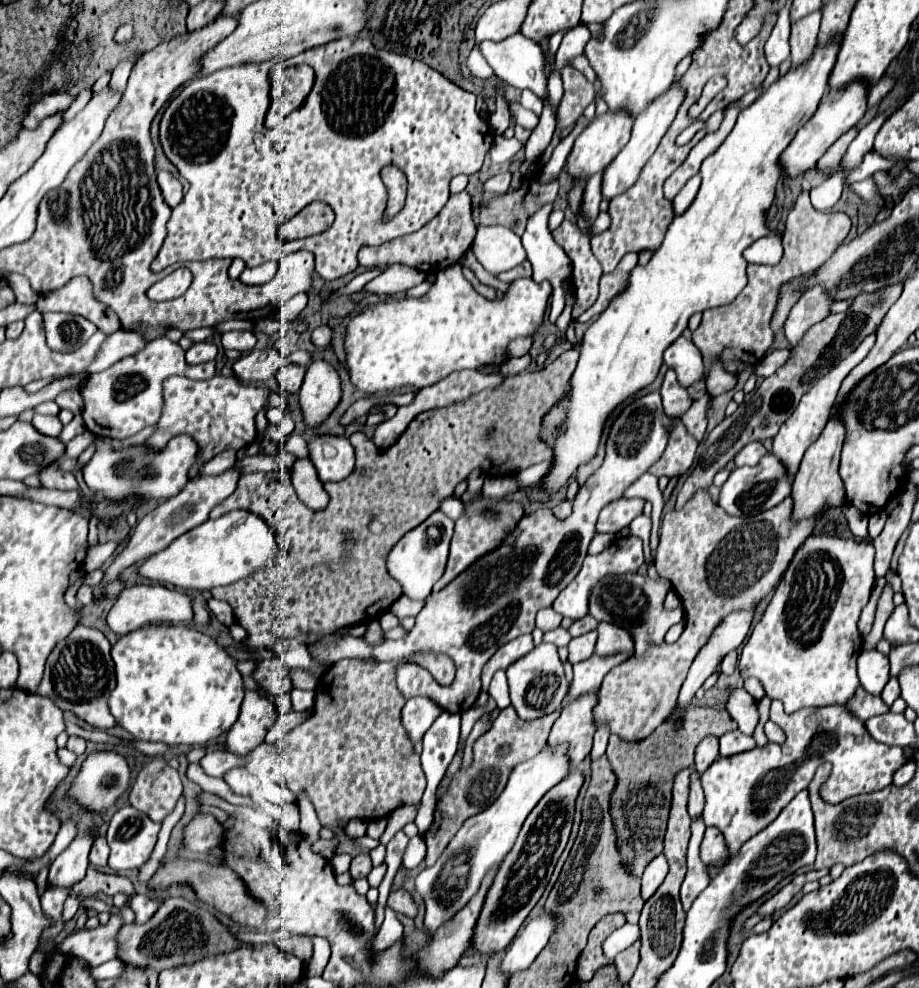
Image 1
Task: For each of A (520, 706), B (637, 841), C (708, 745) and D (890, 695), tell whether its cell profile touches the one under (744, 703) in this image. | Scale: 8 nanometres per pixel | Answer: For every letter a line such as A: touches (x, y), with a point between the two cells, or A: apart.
A: apart
B: touches (732, 718)
C: apart
D: apart

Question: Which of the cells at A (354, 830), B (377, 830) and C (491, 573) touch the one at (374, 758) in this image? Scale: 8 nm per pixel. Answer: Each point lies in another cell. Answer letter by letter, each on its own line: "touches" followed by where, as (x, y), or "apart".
A: touches (359, 818)
B: touches (378, 818)
C: touches (376, 662)

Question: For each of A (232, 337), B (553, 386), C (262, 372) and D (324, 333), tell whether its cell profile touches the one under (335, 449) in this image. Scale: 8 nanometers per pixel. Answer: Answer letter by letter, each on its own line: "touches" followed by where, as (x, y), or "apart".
A: apart
B: touches (352, 469)
C: apart
D: apart

